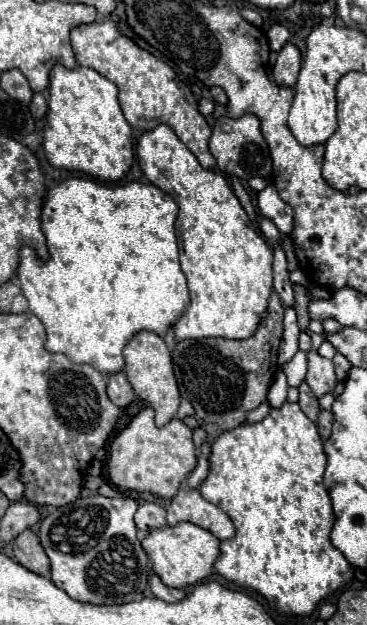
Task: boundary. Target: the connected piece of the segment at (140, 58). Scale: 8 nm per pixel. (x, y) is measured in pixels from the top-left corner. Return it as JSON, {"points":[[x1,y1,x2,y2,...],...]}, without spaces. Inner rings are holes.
{"points":[[114,20,74,26,70,32,70,40,76,62,80,66,96,70,98,74,102,74,104,78,112,80,118,86,118,100,124,118,128,120,130,126,146,132,156,128,158,124,168,124,176,132,176,136,188,146,188,150,192,150,192,154,204,168,216,166,216,160,208,150,212,130,206,118,200,114,194,94,168,64,164,64,148,50,140,48,132,38,124,36]]}

